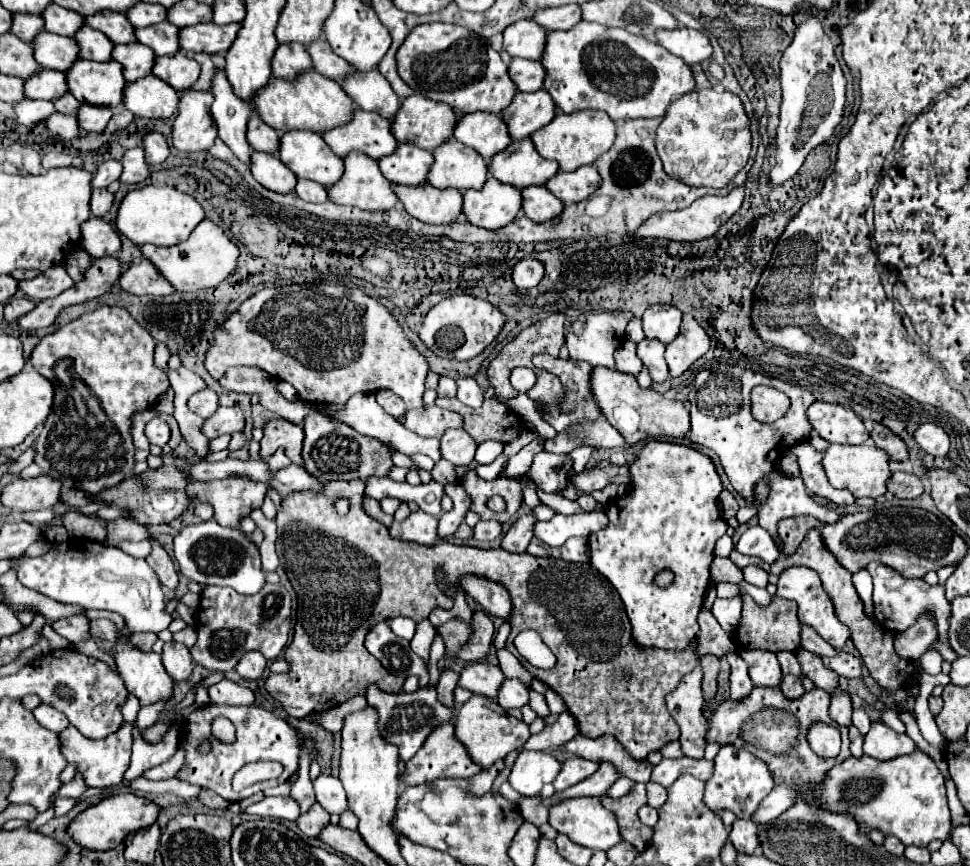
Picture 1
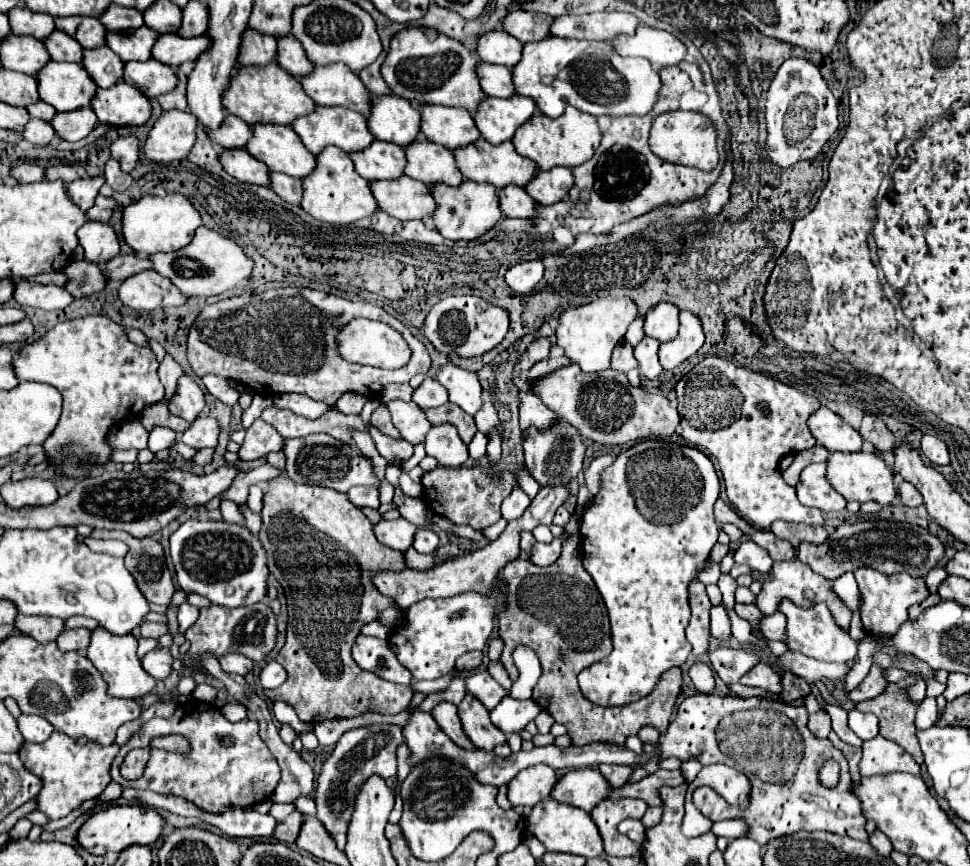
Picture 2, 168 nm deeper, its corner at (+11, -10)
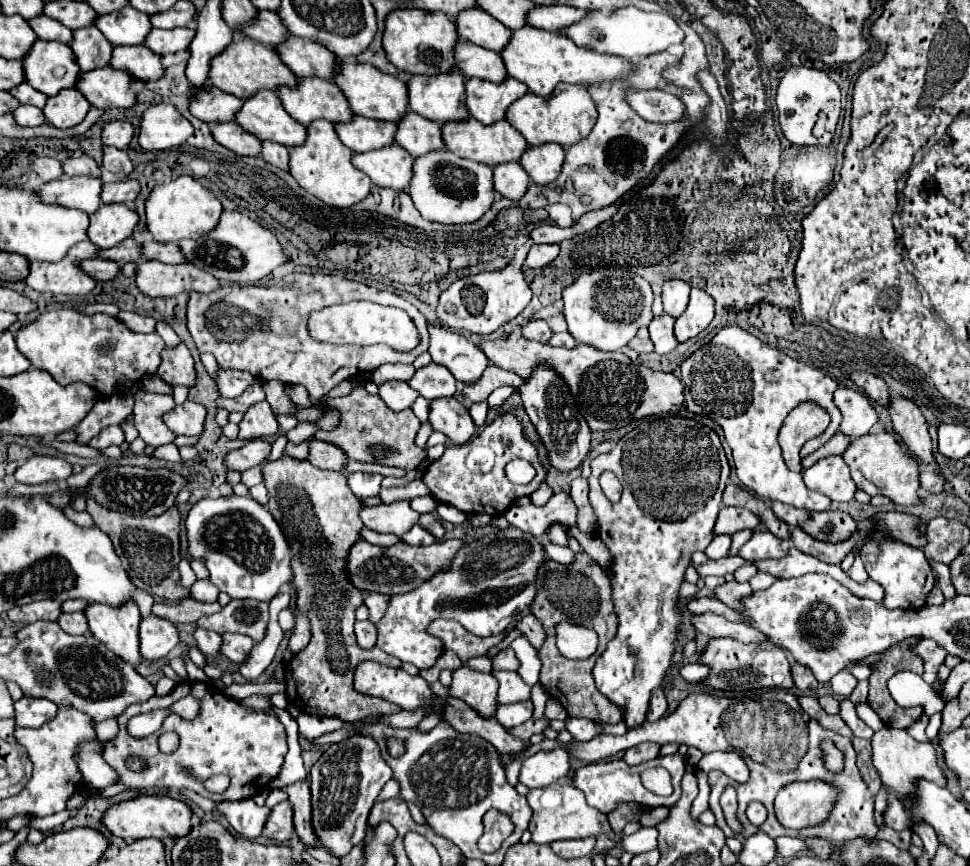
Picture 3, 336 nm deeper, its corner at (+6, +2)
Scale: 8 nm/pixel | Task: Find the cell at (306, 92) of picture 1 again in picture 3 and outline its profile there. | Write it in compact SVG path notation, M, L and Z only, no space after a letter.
M248 37L232 41L222 53L218 53L210 61L210 81L214 87L236 95L238 99L252 97L258 89L276 89L278 85L294 85L296 75L278 59L278 53L266 45L258 45L258 41L250 41Z

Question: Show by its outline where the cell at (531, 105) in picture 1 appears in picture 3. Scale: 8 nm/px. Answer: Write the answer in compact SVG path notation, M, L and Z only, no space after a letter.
M506 77L502 83L466 79L464 87L466 109L470 117L482 121L484 125L492 125L494 121L504 119L508 105L528 93L526 85L522 85L522 81L514 81L514 77Z

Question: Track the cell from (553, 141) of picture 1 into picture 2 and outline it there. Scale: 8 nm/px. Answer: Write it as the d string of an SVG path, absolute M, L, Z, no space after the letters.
M567 105L565 113L557 119L549 119L543 113L535 113L529 123L521 125L513 137L513 145L519 155L531 159L537 163L541 171L549 171L553 167L567 167L573 169L575 165L581 165L593 157L601 143L601 131L597 127L597 121L593 115L583 113L579 109L573 109Z

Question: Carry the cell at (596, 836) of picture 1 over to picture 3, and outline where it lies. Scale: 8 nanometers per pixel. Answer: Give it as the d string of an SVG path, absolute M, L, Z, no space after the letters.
M554 783L554 791L560 795L556 805L546 805L544 801L544 789L538 791L530 791L526 795L528 805L532 807L534 815L530 821L530 833L532 833L532 841L546 845L552 841L560 841L560 839L584 839L584 837L598 837L598 835L608 835L612 837L612 829L608 825L608 819L602 811L592 809L586 799L584 793L580 789L576 789L570 783Z

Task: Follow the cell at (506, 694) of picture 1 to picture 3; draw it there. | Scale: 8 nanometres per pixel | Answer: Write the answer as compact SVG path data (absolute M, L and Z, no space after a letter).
M522 701L522 703L514 703L514 705L498 705L496 709L496 719L500 721L500 725L504 725L506 729L522 725L524 721L528 721L532 717L532 701Z

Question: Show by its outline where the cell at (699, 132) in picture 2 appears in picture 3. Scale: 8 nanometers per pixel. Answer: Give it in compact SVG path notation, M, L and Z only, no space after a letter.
M626 87L628 105L644 119L654 123L678 121L684 115L684 103L664 89L634 89Z

